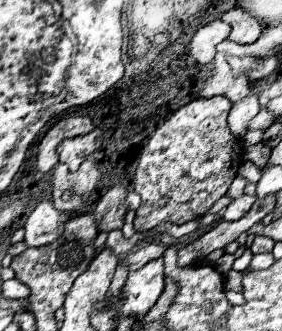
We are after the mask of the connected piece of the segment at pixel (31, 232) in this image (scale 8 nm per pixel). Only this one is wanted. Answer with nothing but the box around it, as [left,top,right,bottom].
[25,201,69,247]

